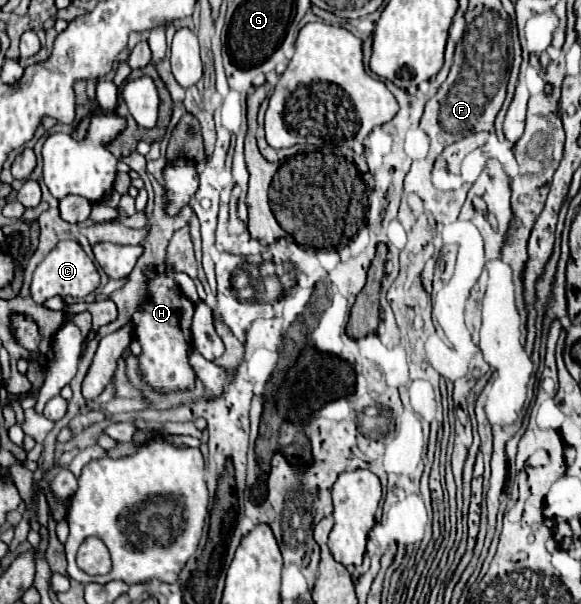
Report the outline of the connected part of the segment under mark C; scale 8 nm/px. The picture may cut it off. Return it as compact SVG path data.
M61 241L35 269L33 281L31 281L31 297L35 303L45 303L47 299L55 295L71 295L71 297L85 297L93 293L99 285L99 273L95 263L85 255L81 245L77 241Z

